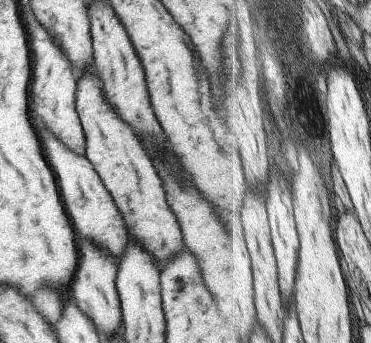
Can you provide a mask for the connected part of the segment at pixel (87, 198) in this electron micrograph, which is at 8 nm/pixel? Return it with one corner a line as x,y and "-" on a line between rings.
38,123
36,129
38,129
40,145
42,145
42,151
44,151
44,159
46,159
48,167
52,167
52,173
56,175
58,191
60,191
64,209
66,209
66,213
68,213
74,229
82,237
92,239
94,243
106,247
112,255
118,257
122,253
122,245
124,245
122,217
120,217
114,201
110,199
108,191
100,183
96,171
92,169
92,165
88,163
85,157
80,157
80,155
68,151
68,147
64,147
64,143
60,143
42,123

